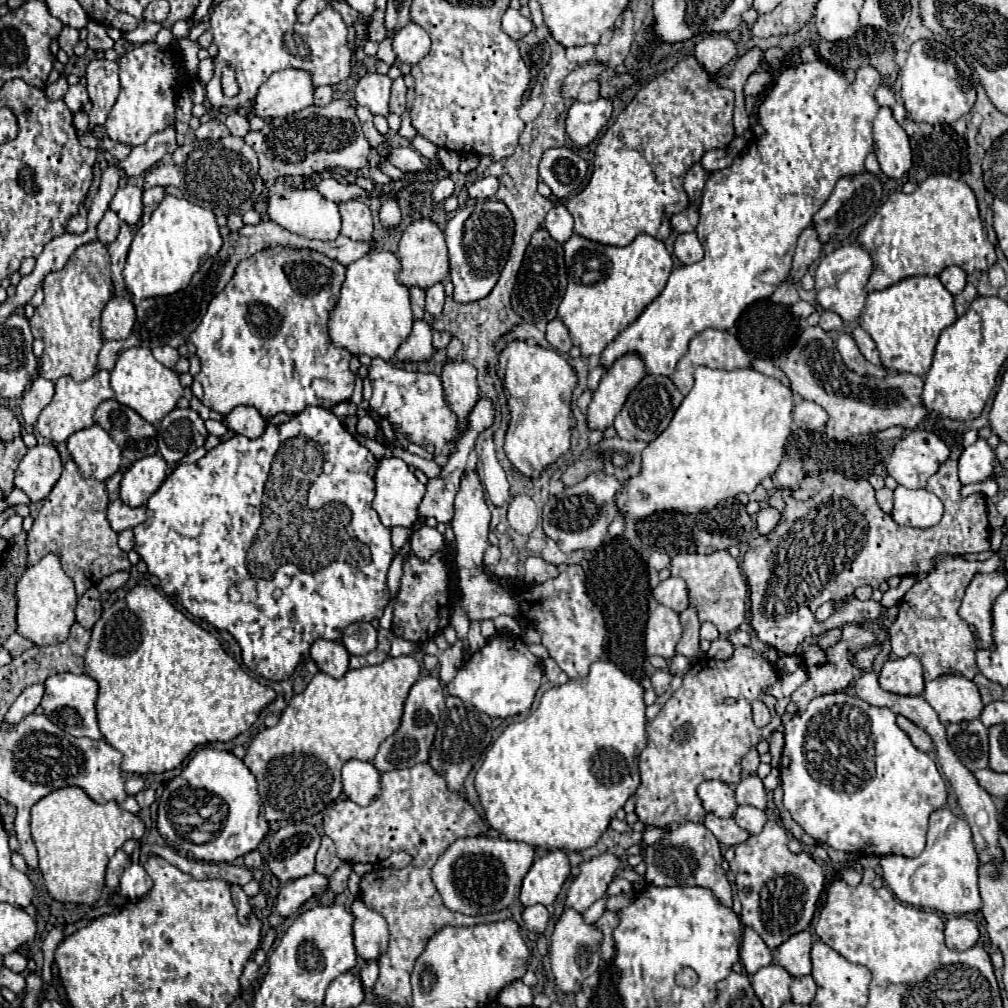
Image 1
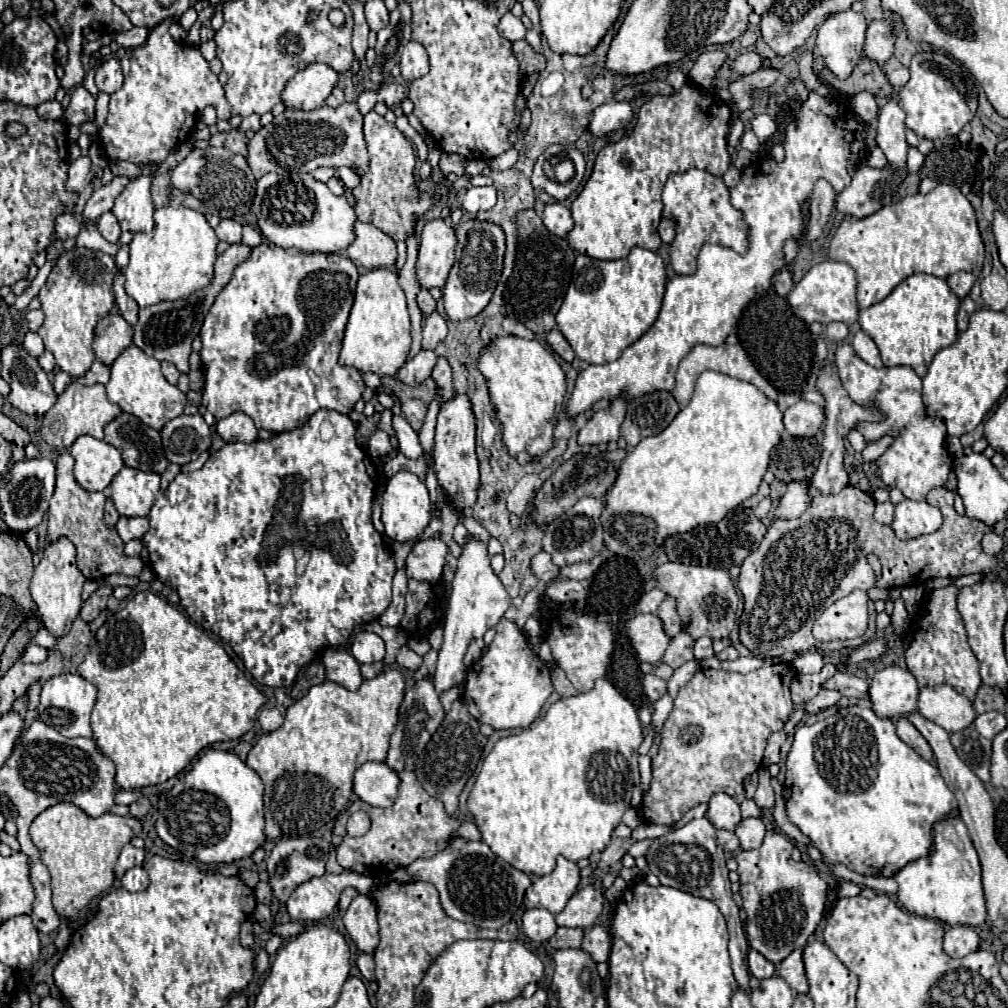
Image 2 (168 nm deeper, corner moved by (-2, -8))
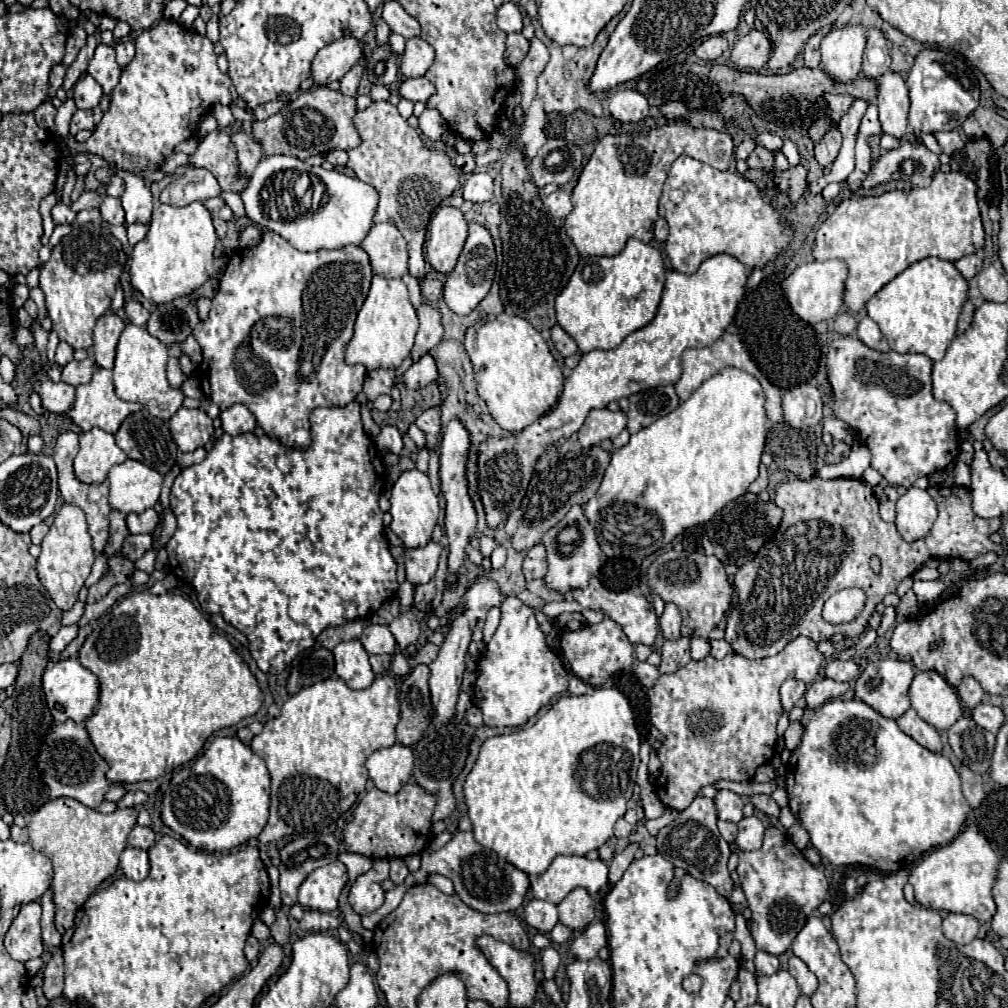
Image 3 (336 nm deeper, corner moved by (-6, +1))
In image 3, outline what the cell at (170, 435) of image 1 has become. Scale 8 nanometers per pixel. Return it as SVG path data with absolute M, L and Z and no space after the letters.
M181 407L169 421L171 435L177 443L177 447L187 453L195 451L197 447L203 447L211 441L213 435L213 425L207 413L201 409L185 409Z

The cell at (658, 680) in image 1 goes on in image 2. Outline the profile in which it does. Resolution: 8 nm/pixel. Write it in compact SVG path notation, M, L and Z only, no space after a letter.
M647 674L647 676L643 678L643 690L645 690L645 694L649 696L649 700L655 702L655 700L659 700L661 696L667 694L667 682L661 680L661 678L655 676L655 674Z

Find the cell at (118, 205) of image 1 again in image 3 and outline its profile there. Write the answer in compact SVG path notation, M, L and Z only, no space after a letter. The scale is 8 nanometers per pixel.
M117 171L125 179L125 193L121 197L123 209L127 213L127 225L143 223L147 225L151 219L151 191L143 173L131 175L127 171Z

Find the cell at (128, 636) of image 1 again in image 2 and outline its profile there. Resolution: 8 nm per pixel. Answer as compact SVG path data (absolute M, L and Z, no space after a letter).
M137 592L121 612L97 630L95 638L97 646L87 652L79 674L97 686L97 702L91 714L93 740L115 762L115 782L123 790L161 784L185 770L205 746L245 736L255 724L257 710L267 702L219 642L153 592Z

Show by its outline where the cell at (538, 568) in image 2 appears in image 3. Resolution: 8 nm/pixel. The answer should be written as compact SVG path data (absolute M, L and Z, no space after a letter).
M535 545L527 551L527 557L523 561L523 575L527 581L531 579L541 579L547 571L547 559L545 559L545 549L543 545Z

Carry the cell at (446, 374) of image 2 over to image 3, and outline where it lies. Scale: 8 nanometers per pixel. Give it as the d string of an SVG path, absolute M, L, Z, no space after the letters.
M431 407L431 409L427 409L425 413L421 413L415 423L417 423L417 427L423 429L425 435L427 435L427 449L429 449L429 451L431 451L431 449L437 449L437 445L439 445L437 435L439 435L439 431L441 431L437 407Z

